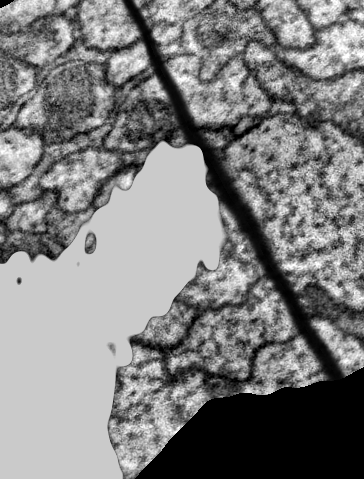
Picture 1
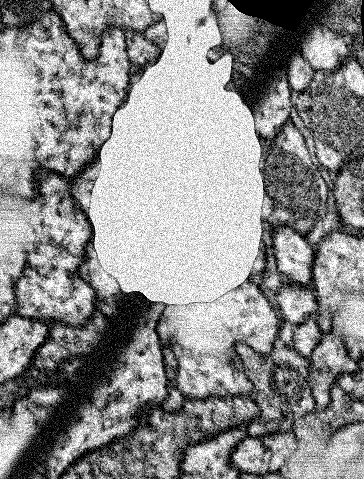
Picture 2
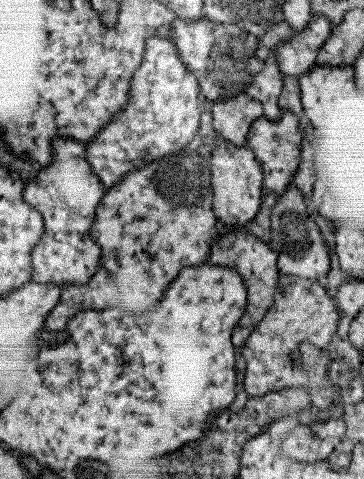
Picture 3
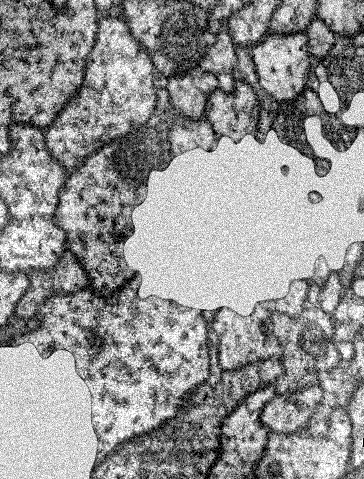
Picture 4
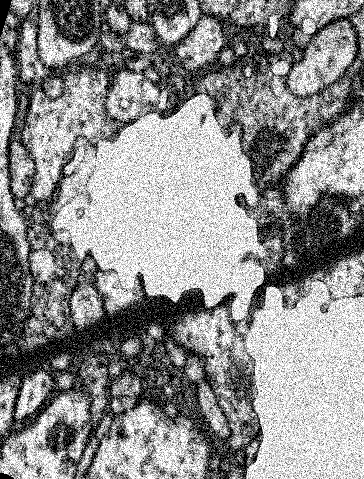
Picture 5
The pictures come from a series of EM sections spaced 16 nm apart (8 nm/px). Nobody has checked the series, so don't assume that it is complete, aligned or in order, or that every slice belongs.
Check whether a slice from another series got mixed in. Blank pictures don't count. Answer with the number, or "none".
5

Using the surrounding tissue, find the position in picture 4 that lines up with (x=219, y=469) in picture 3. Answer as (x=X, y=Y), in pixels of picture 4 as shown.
(x=199, y=445)

